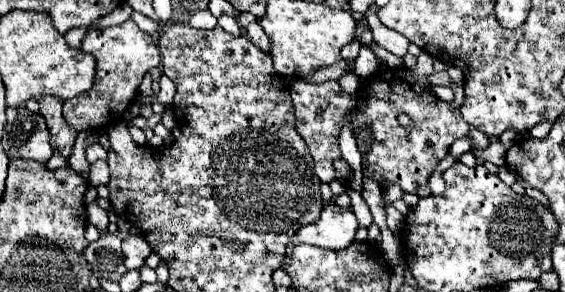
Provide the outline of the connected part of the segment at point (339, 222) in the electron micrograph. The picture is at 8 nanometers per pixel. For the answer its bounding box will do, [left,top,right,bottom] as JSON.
[289,205,357,251]

